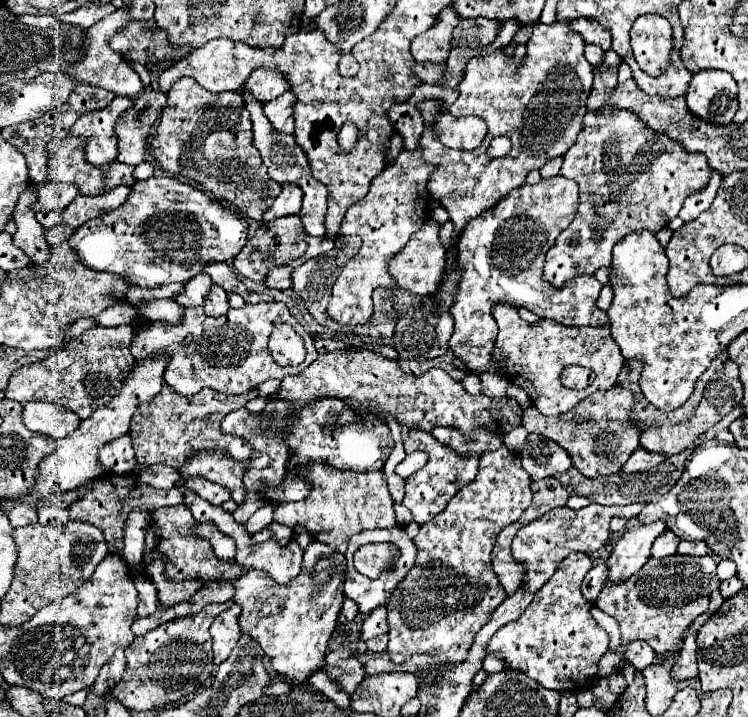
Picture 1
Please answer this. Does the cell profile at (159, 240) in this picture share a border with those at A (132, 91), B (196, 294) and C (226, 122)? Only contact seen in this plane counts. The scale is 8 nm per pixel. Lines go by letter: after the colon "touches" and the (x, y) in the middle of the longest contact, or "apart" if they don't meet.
A: apart
B: touches (194, 276)
C: touches (199, 186)

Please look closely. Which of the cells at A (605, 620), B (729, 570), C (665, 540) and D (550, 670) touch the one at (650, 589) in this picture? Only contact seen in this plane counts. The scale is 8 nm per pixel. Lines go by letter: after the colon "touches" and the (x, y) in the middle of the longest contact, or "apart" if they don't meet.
A: touches (618, 625)
B: touches (717, 575)
C: touches (662, 557)
D: touches (597, 664)

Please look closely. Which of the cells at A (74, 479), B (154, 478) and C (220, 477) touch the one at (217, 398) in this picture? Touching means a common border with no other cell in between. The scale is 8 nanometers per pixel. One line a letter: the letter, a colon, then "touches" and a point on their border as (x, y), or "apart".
A: touches (141, 403)
B: touches (161, 464)
C: touches (211, 451)

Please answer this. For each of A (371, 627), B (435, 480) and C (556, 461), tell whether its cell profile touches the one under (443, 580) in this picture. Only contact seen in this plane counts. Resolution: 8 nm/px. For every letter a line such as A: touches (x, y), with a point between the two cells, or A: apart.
A: touches (386, 619)
B: touches (455, 493)
C: touches (522, 466)

